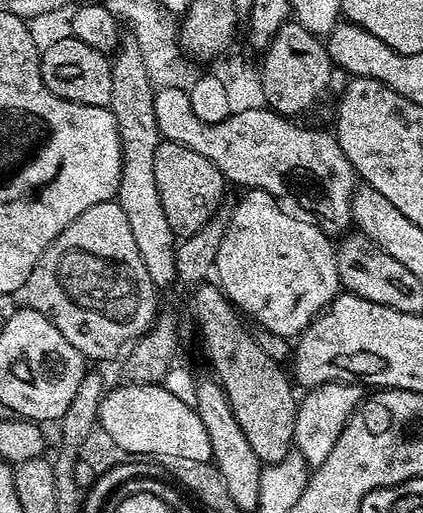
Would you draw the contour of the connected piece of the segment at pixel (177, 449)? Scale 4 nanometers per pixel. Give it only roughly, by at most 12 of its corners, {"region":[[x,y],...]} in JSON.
{"region":[[129,381],[99,429],[128,456],[212,462],[195,406]]}

